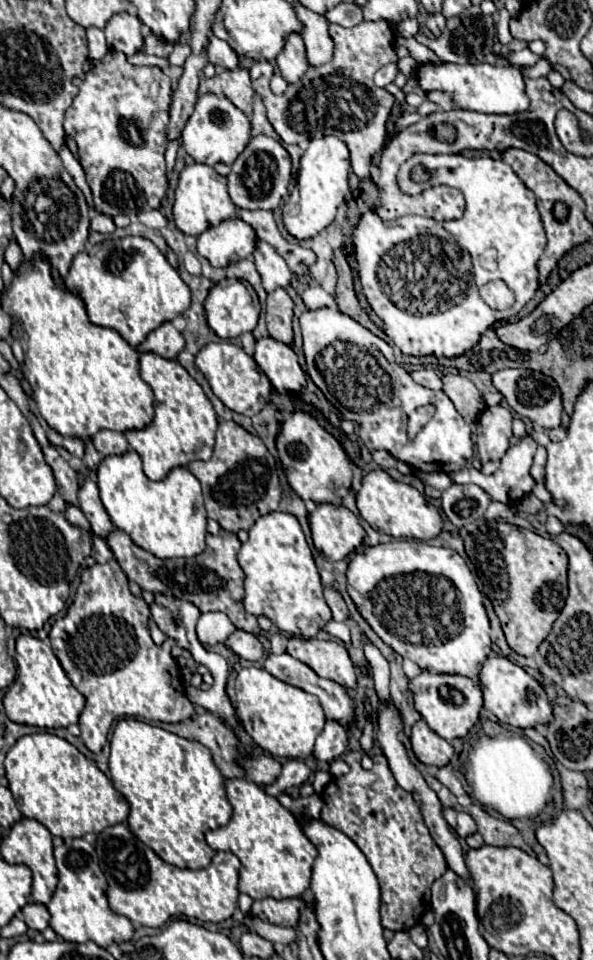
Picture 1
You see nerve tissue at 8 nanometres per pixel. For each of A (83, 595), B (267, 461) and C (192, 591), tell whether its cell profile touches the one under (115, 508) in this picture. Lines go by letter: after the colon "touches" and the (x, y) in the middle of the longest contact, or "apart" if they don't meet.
A: apart
B: touches (201, 489)
C: touches (155, 554)

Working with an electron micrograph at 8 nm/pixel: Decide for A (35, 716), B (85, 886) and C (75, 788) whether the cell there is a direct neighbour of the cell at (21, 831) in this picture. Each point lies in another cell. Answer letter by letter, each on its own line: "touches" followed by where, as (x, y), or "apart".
A: apart
B: touches (57, 874)
C: touches (41, 823)

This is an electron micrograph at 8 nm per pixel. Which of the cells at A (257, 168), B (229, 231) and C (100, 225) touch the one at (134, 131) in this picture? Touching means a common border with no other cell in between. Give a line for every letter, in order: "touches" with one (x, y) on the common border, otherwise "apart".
A: apart
B: apart
C: touches (103, 214)

